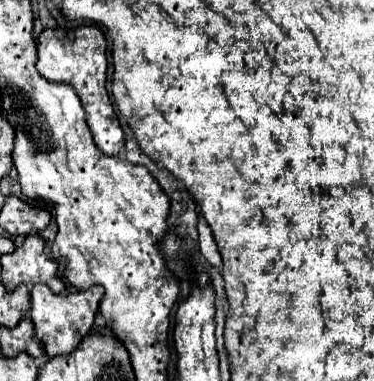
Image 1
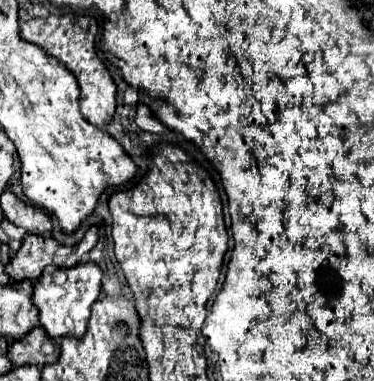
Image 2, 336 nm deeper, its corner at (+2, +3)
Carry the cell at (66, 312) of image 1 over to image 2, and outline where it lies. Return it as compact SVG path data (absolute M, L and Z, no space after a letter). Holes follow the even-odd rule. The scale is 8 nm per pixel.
M80 262L72 268L64 268L66 274L66 282L64 284L56 284L54 282L54 272L56 266L48 266L42 276L36 282L34 288L34 304L40 312L40 324L46 328L46 334L54 340L62 338L62 336L84 336L86 326L88 326L88 318L90 318L90 306L98 300L100 292L102 292L102 270L98 264L94 262Z

